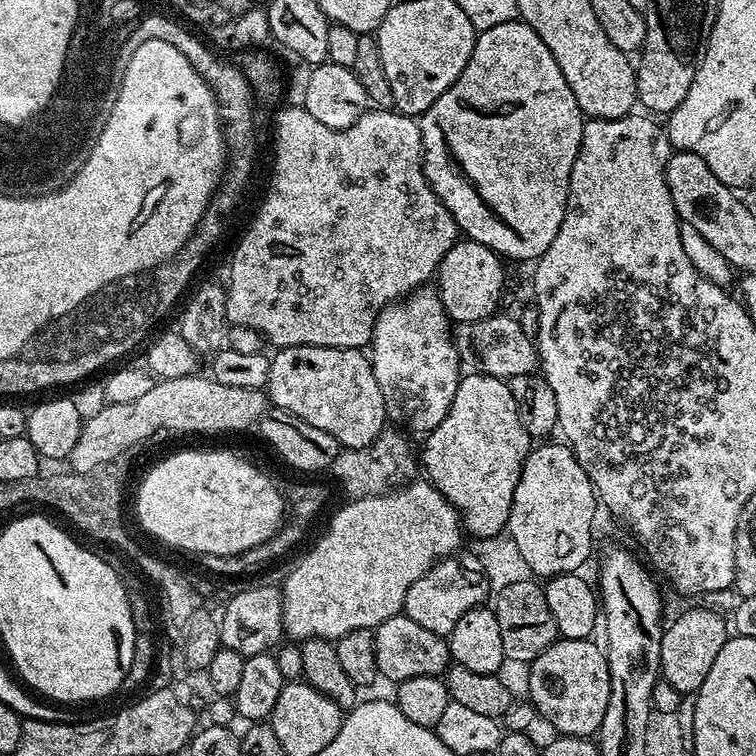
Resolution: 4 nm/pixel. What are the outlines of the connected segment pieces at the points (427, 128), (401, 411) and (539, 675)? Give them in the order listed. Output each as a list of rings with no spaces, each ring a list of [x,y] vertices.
[[[517,18],[510,22],[502,22],[502,26],[490,26],[490,30],[486,30],[477,35],[476,45],[470,54],[470,58],[466,62],[466,66],[462,70],[462,74],[458,74],[456,81],[418,117],[420,133],[422,134],[426,182],[434,190],[434,194],[438,194],[438,198],[444,203],[446,210],[450,210],[454,222],[460,227],[461,233],[463,233],[467,239],[478,242],[490,250],[494,250],[496,255],[503,258],[505,261],[529,260],[529,262],[535,262],[539,260],[542,254],[546,254],[546,250],[550,250],[550,242],[554,242],[554,238],[558,234],[558,226],[562,226],[562,218],[566,214],[566,202],[568,201],[568,191],[570,190],[570,170],[574,170],[574,158],[578,158],[578,150],[582,146],[582,130],[584,129],[585,119],[586,117],[583,110],[578,106],[578,98],[574,98],[574,90],[570,90],[570,82],[566,82],[566,74],[562,74],[562,66],[558,66],[558,62],[554,62],[554,54],[550,54],[550,46],[546,46],[546,42],[542,42],[542,38],[538,38],[538,34],[534,34],[534,30],[529,24],[525,24],[523,20]]]
[[[432,286],[417,288],[403,300],[386,305],[372,326],[370,359],[382,390],[384,415],[391,423],[401,424],[396,425],[401,429],[409,428],[404,429],[409,433],[434,431],[450,410],[462,375],[452,333],[440,295]]]
[[[557,638],[527,665],[527,699],[543,719],[545,716],[556,727],[557,733],[591,737],[596,734],[592,732],[599,733],[602,729],[606,702],[610,702],[610,670],[605,649],[592,643],[591,639]]]

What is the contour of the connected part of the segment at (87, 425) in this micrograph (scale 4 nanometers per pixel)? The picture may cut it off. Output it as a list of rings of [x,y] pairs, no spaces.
[[[197,374],[186,378],[156,380],[150,390],[135,399],[134,402],[118,402],[117,405],[106,405],[80,425],[78,442],[70,457],[70,468],[73,472],[95,473],[96,464],[111,465],[113,460],[124,452],[135,449],[135,444],[151,438],[155,432],[244,432],[248,427],[259,425],[261,416],[266,411],[266,396],[261,390],[238,390],[234,386],[222,386],[222,382],[213,380],[211,375]]]

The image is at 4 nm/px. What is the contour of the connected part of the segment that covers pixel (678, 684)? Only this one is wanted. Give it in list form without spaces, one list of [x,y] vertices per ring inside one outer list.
[[[692,608],[684,612],[672,625],[665,627],[660,634],[660,670],[659,675],[674,690],[681,694],[699,692],[702,682],[706,682],[706,674],[710,674],[710,666],[714,666],[714,658],[718,658],[718,650],[730,638],[730,624],[712,608]]]

